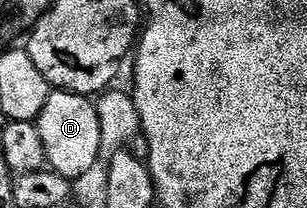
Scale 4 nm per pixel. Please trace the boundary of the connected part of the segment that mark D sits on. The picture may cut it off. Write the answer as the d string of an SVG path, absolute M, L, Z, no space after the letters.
M51 90L36 122L40 129L40 141L44 141L49 170L73 181L103 158L100 120L93 98L71 91Z

